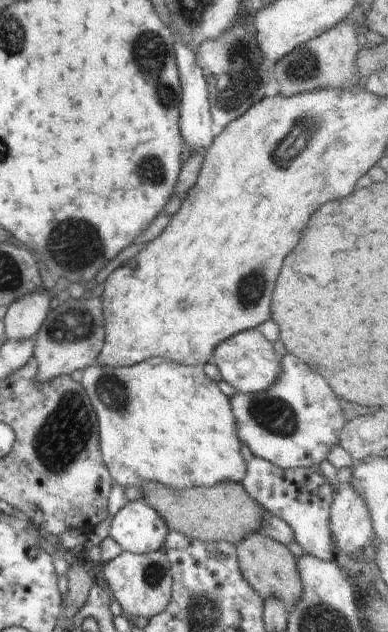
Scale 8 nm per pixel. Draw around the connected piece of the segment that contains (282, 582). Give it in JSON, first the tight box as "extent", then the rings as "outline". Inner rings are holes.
{"extent":[235,533,303,611],"outline":[[[263,533],[250,534],[247,538],[235,543],[238,555],[238,566],[243,579],[258,592],[263,600],[275,597],[289,611],[301,600],[303,584],[301,583],[297,558],[283,544],[271,543]]]}

